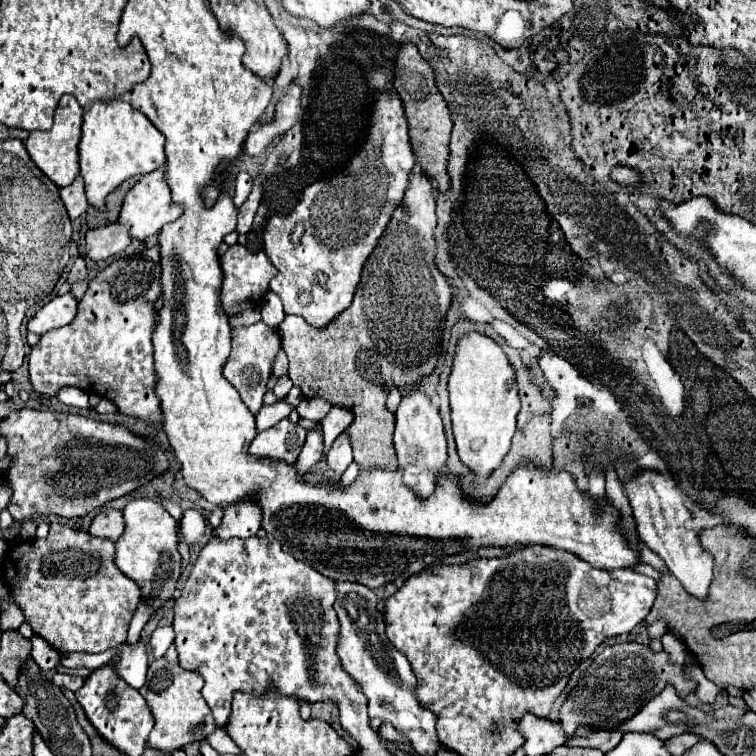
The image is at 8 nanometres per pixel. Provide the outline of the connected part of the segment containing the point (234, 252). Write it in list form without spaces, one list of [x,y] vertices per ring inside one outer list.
[[[237,244],[231,246],[223,256],[221,256],[221,268],[223,268],[223,288],[221,288],[221,304],[223,310],[233,316],[239,312],[239,304],[243,302],[251,302],[253,306],[259,304],[259,298],[263,298],[263,294],[269,288],[269,280],[275,276],[275,266],[271,264],[271,260],[265,256],[263,250],[259,252],[251,252],[245,246]]]

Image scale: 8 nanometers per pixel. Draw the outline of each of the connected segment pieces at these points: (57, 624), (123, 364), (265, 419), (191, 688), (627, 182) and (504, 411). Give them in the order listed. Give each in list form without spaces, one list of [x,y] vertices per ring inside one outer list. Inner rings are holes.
[[[51,522],[47,538],[35,538],[33,542],[23,542],[7,550],[3,556],[3,580],[9,588],[9,596],[21,608],[31,630],[45,638],[57,652],[105,652],[127,640],[127,626],[141,600],[139,586],[115,566],[113,556],[115,548],[111,540]]]
[[[159,246],[111,262],[89,282],[71,324],[47,332],[35,346],[31,346],[29,380],[33,390],[55,396],[57,390],[73,386],[87,394],[99,394],[113,400],[121,414],[157,424],[161,420],[161,406],[155,394],[157,372],[151,336],[159,320],[155,310],[159,298]]]
[[[277,402],[271,406],[261,406],[261,410],[257,412],[257,430],[267,430],[269,426],[277,424],[277,420],[281,420],[283,416],[289,416],[291,406],[287,402]]]
[[[159,658],[149,664],[147,682],[139,692],[155,716],[155,726],[147,740],[151,748],[173,752],[173,750],[183,748],[189,742],[205,740],[211,732],[217,730],[217,722],[201,696],[201,684],[203,680],[199,672],[189,672],[181,668],[177,662]]]
[[[619,166],[619,168],[613,168],[613,180],[617,180],[619,184],[623,186],[633,186],[633,184],[639,184],[639,172],[631,170],[631,168],[625,168],[625,166]]]
[[[465,332],[455,346],[453,366],[447,380],[453,436],[459,458],[469,466],[481,482],[501,464],[511,448],[519,414],[519,388],[515,384],[515,370],[503,348],[483,332]]]

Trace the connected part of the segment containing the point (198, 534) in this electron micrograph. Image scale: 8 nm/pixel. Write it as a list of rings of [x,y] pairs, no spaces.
[[[193,508],[187,510],[181,518],[181,532],[183,532],[187,544],[199,542],[205,536],[205,518],[203,518],[203,514],[193,510]]]

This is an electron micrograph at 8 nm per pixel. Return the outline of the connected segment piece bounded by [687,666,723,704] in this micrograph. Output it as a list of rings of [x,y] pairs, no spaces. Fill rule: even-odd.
[[[687,666],[689,670],[689,676],[693,676],[693,678],[697,678],[697,682],[699,682],[699,686],[697,686],[697,692],[695,692],[695,696],[697,698],[701,698],[701,702],[707,702],[707,704],[711,704],[711,702],[715,702],[717,700],[717,696],[723,692],[719,686],[715,686],[713,682],[709,682],[707,678],[705,678],[705,674],[703,674],[703,670],[701,668],[693,668],[693,666]]]

